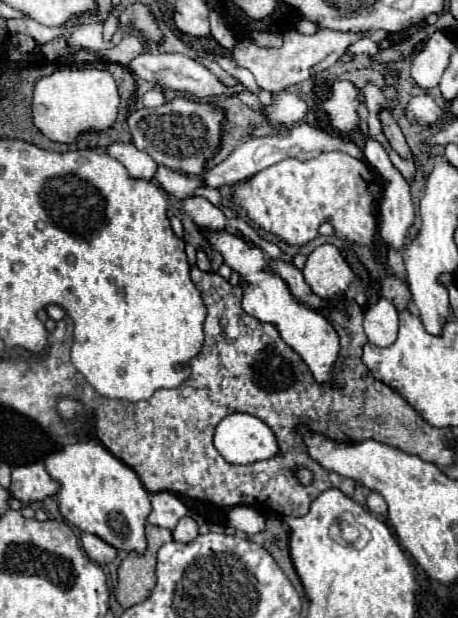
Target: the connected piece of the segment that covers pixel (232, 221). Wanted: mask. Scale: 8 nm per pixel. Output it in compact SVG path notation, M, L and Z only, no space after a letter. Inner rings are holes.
M189 196L183 200L183 208L187 212L187 216L199 226L199 228L211 228L211 230L225 230L225 228L235 228L239 230L245 238L249 238L251 242L259 244L271 258L283 258L285 262L291 262L291 256L283 254L279 250L277 244L263 240L255 228L251 224L247 224L241 218L227 218L217 206L213 206L207 198L203 196Z

